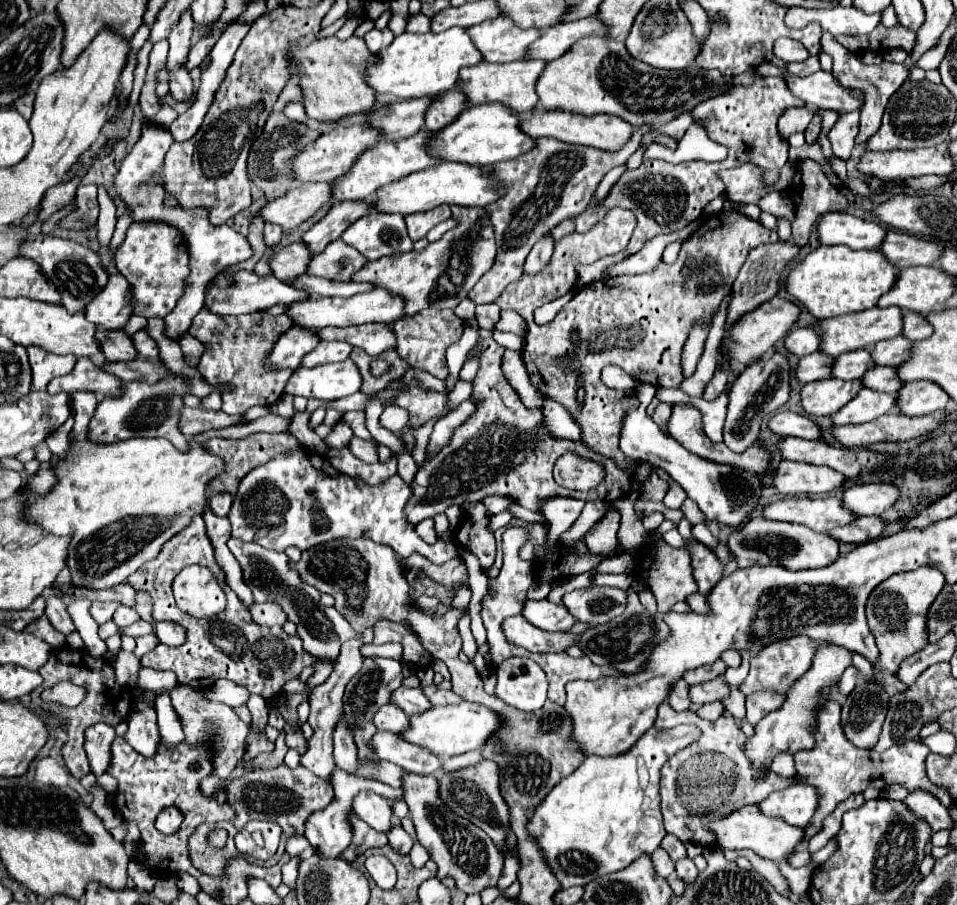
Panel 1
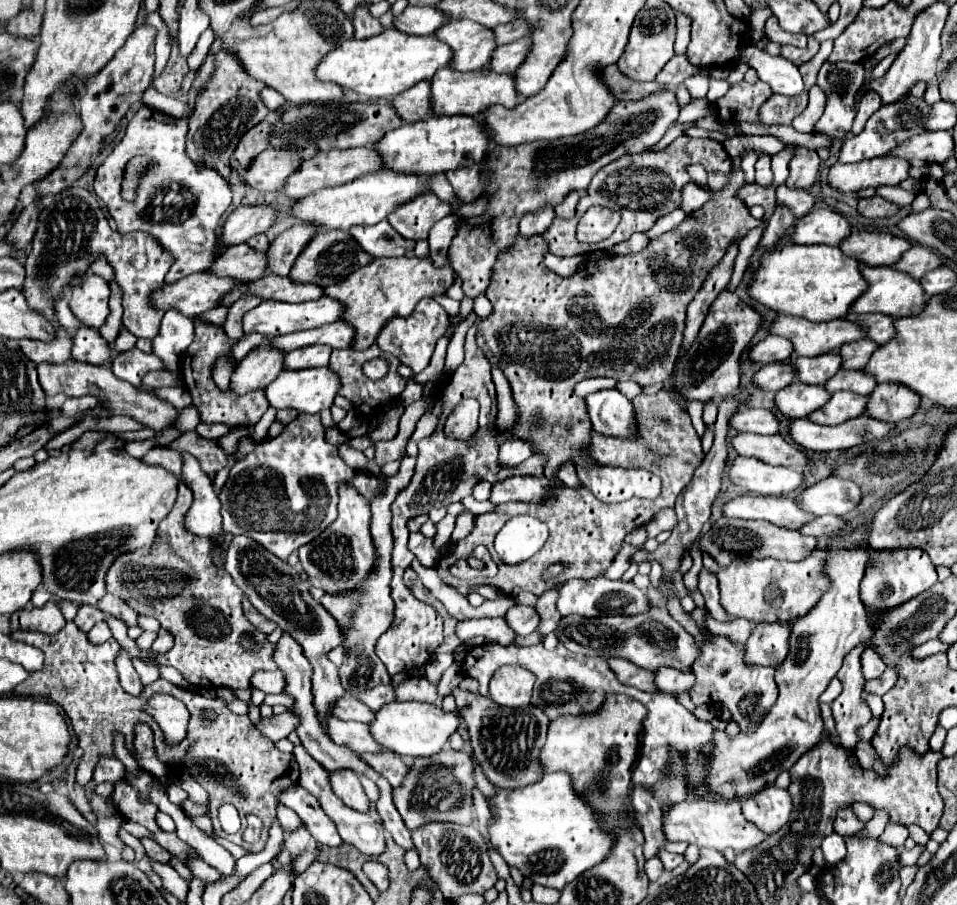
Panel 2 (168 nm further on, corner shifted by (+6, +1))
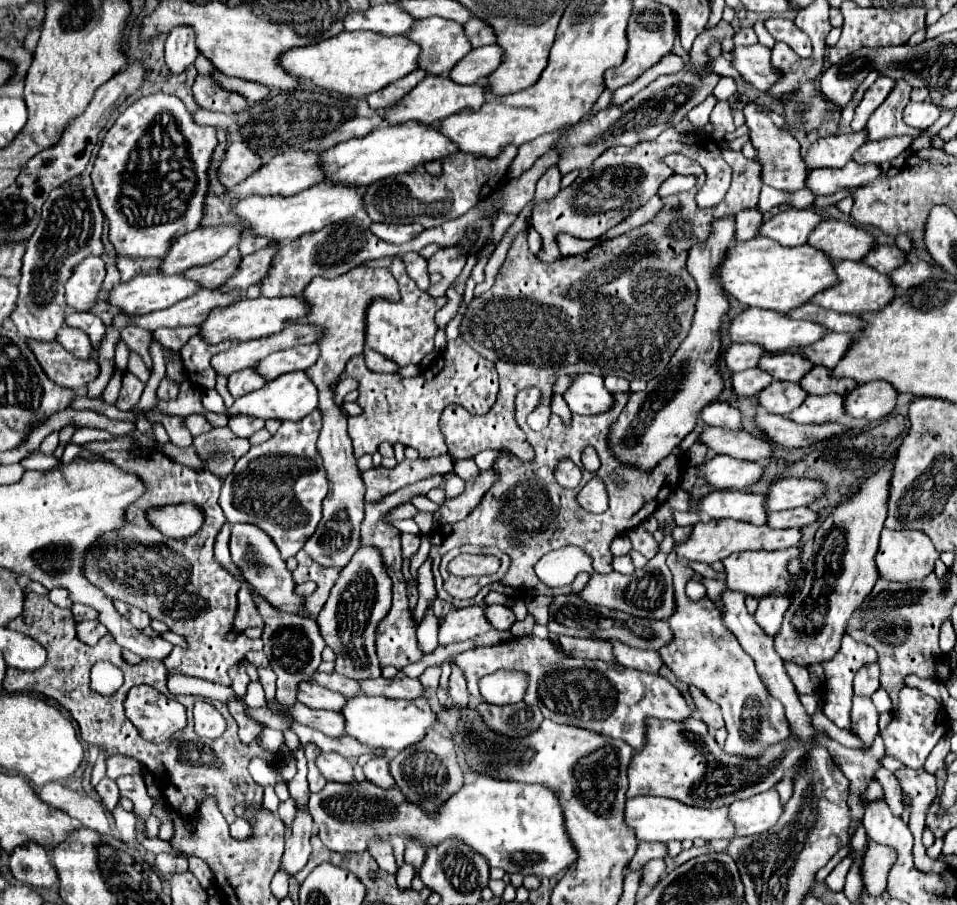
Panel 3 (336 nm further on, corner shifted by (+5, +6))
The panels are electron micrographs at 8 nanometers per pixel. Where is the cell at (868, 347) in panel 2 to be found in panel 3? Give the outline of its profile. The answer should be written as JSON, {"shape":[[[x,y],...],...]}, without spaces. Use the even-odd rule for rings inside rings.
{"shape":[[[827,333],[823,341],[817,341],[815,345],[809,345],[803,349],[803,355],[809,357],[815,365],[825,365],[833,369],[843,355],[849,351],[849,347],[855,343],[855,335],[849,333]]]}

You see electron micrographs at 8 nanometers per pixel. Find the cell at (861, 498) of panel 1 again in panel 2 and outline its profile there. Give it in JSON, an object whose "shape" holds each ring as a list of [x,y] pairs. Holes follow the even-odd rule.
{"shape":[[[830,476],[802,490],[798,504],[802,506],[802,510],[812,512],[816,516],[822,516],[822,514],[844,516],[854,510],[860,498],[862,498],[862,492],[852,480]]]}

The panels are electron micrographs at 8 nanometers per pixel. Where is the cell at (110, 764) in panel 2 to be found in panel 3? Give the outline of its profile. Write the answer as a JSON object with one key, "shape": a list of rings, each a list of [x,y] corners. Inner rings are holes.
{"shape":[[[109,757],[107,759],[107,777],[113,781],[123,775],[141,773],[141,769],[143,769],[143,765],[131,757]]]}

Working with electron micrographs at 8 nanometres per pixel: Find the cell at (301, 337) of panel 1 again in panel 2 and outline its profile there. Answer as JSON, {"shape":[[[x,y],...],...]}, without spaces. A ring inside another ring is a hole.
{"shape":[[[264,340],[260,348],[254,348],[232,372],[230,388],[236,394],[248,394],[252,390],[266,388],[284,368],[284,354],[270,346],[270,340]]]}

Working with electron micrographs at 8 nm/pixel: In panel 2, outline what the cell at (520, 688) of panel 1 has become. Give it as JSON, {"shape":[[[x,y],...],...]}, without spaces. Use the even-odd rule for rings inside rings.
{"shape":[[[502,666],[490,680],[488,696],[500,706],[524,708],[530,704],[534,682],[536,678],[530,670],[522,666]]]}

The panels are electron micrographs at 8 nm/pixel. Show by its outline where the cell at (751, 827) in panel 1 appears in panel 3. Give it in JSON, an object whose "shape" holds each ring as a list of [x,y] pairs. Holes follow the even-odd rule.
{"shape":[[[635,797],[627,799],[627,809],[625,809],[627,825],[631,825],[641,841],[659,841],[667,843],[671,839],[683,841],[683,839],[703,839],[703,841],[713,841],[713,839],[735,839],[735,825],[729,819],[729,807],[717,807],[717,809],[701,809],[701,807],[691,807],[685,805],[677,799],[669,797]]]}

